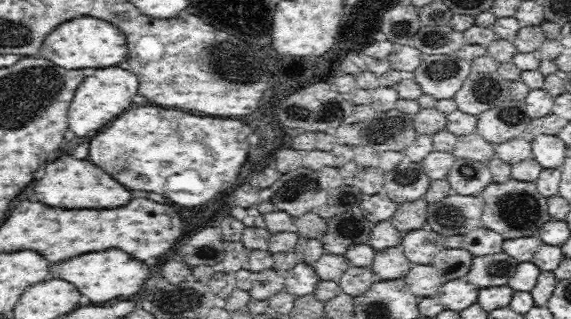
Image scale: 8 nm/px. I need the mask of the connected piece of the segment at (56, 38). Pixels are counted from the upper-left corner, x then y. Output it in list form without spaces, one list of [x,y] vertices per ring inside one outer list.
[[[76,17],[68,23],[62,23],[56,31],[48,35],[40,49],[42,57],[52,59],[64,69],[84,69],[84,67],[110,67],[118,65],[128,57],[126,37],[116,25],[100,21],[96,17]]]

